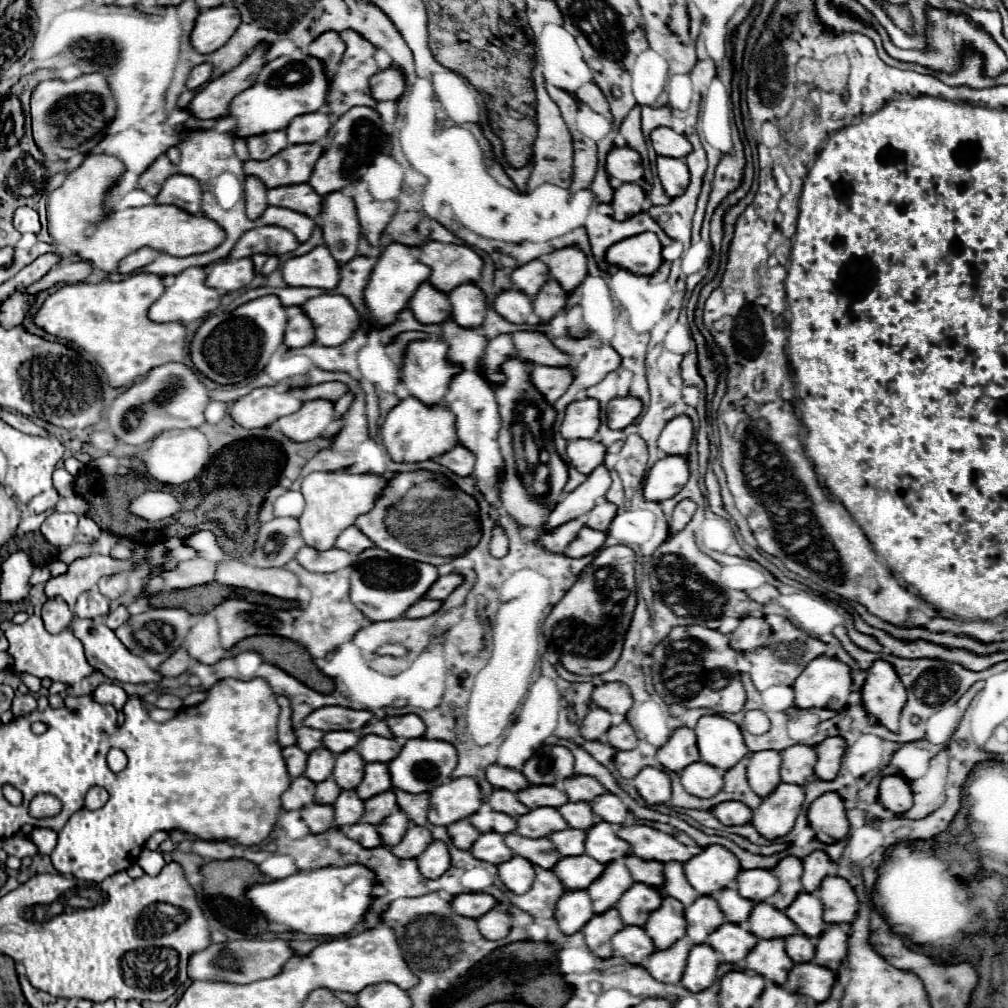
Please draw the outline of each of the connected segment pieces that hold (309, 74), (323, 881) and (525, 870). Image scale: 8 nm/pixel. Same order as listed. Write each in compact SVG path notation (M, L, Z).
M294 50L290 56L270 60L262 66L254 86L246 88L230 102L228 116L234 118L232 136L250 138L262 136L266 132L286 130L292 118L322 110L326 104L326 96L328 96L328 80L322 62L318 62L316 58L306 56L302 50Z
M362 864L344 868L330 866L312 872L300 870L282 880L254 884L246 888L246 898L262 916L266 916L272 933L302 932L310 936L344 936L358 922L362 922L366 908L372 902L370 890L374 884L374 872Z
M514 856L512 860L504 862L502 866L498 866L502 884L514 892L514 894L524 894L530 890L532 882L534 882L534 868L526 858Z

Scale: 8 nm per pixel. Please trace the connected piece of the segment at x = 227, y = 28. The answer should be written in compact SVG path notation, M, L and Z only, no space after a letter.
M218 6L202 10L196 16L194 28L190 32L190 42L200 54L210 54L222 48L240 24L238 10L230 6Z

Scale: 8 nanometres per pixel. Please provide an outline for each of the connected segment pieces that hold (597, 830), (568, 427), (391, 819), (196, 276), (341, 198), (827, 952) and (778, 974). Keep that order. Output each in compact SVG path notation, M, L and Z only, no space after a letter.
M598 820L588 832L586 838L586 854L598 860L600 864L610 864L610 860L620 860L630 852L630 846L616 836L612 824Z
M586 398L568 404L560 434L564 440L592 438L598 428L600 428L600 404L594 398Z
M400 810L396 814L390 814L386 820L382 820L382 824L378 824L376 828L378 828L378 834L382 836L382 844L386 844L390 848L390 846L398 844L398 840L402 840L408 826L410 826L410 820Z
M188 268L174 276L164 294L150 306L152 322L188 324L208 316L220 304L220 292L204 286L204 268Z
M332 192L324 198L322 206L322 232L324 244L332 252L334 260L342 266L358 254L360 224L356 208L350 196L342 192Z
M828 924L828 930L816 940L814 962L818 966L838 972L840 964L848 954L848 936L840 924Z
M774 938L774 940L760 940L742 966L744 968L740 970L752 970L768 978L770 982L784 986L790 968L794 968L794 962L788 958L784 950L784 940Z

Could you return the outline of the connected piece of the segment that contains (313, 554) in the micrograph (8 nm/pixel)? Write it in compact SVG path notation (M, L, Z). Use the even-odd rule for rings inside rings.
M300 548L296 554L296 560L300 562L300 566L304 566L310 572L338 572L346 566L352 566L356 556L342 552L338 548L330 548L326 552L318 552L314 548Z

